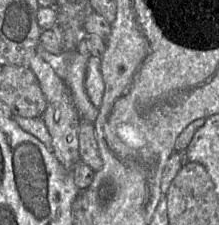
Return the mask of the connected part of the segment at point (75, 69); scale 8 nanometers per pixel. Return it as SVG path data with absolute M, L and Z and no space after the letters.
M40 45L37 47L37 53L65 81L80 120L95 123L99 108L91 102L85 88L87 61L92 55L79 51L62 51L59 54L52 54L42 49Z

